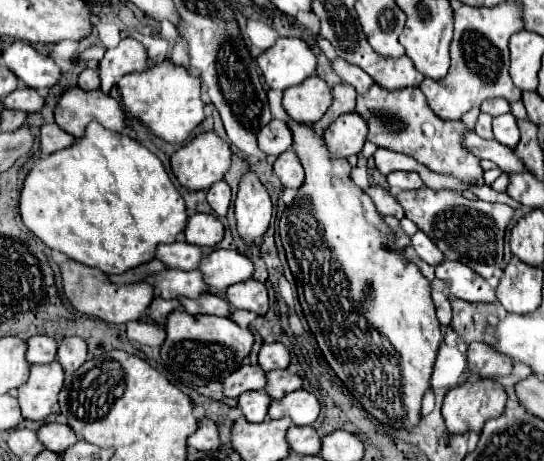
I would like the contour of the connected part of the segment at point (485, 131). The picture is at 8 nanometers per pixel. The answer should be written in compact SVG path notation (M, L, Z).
M480 113L478 121L476 121L476 127L474 127L474 133L484 137L484 139L494 139L494 135L492 135L492 115Z

